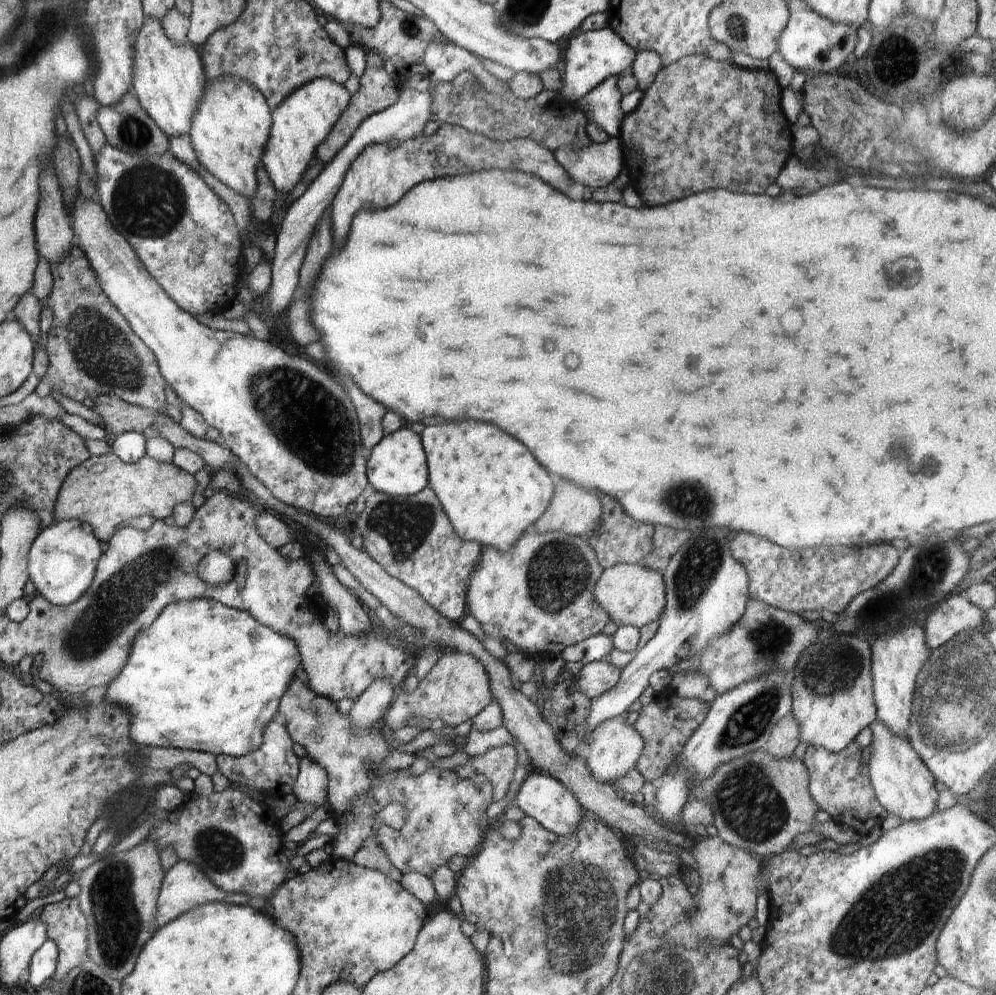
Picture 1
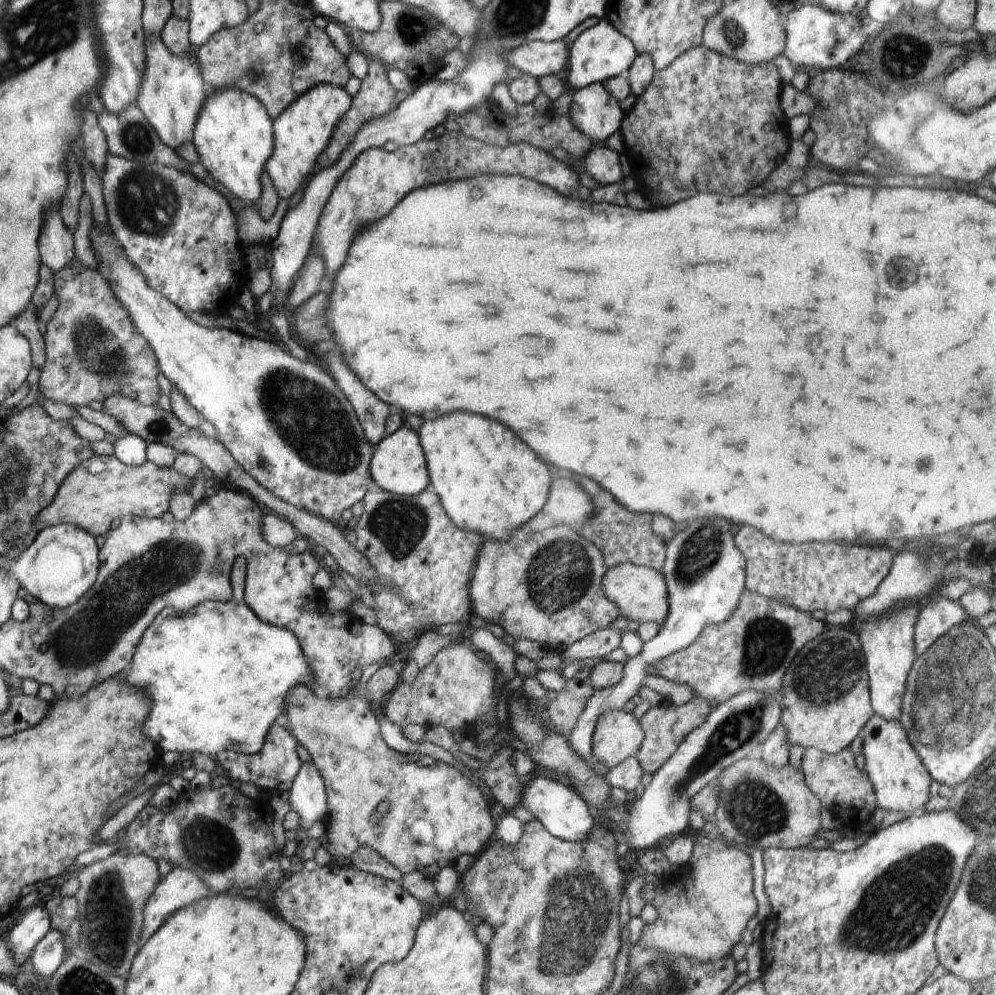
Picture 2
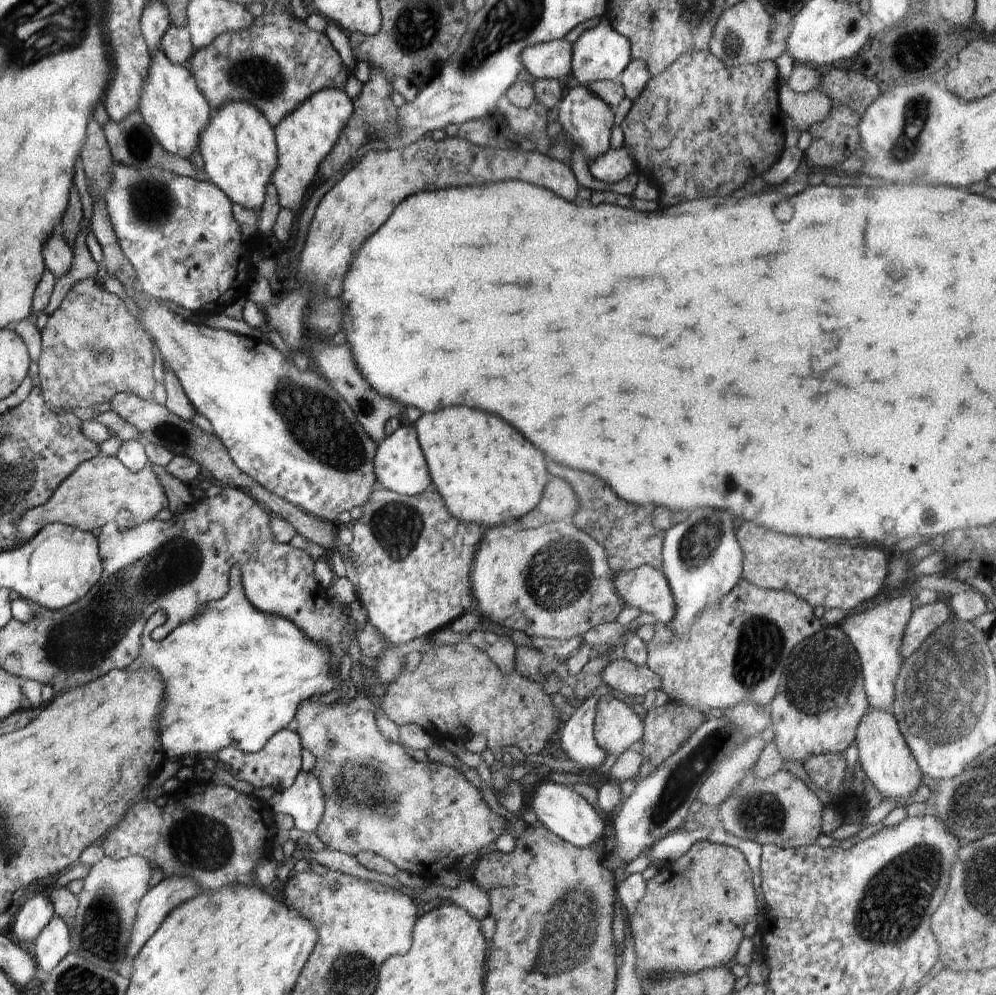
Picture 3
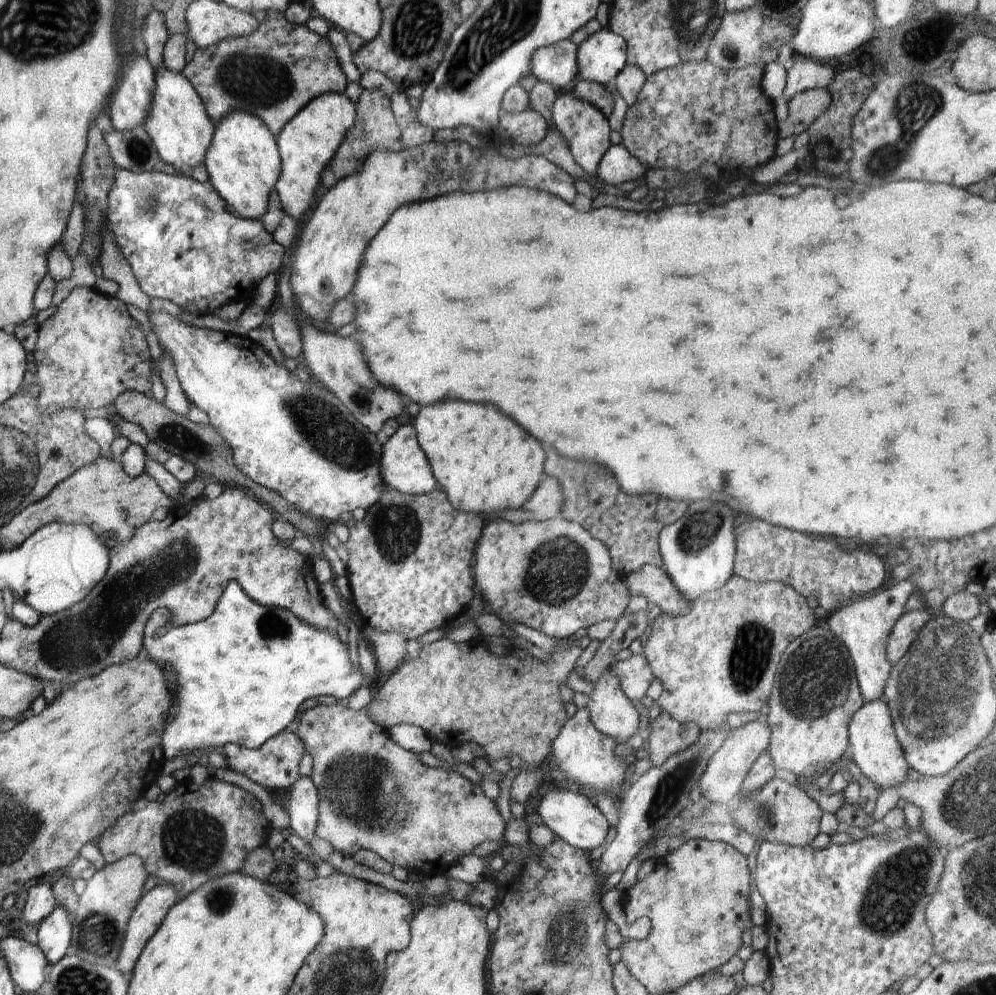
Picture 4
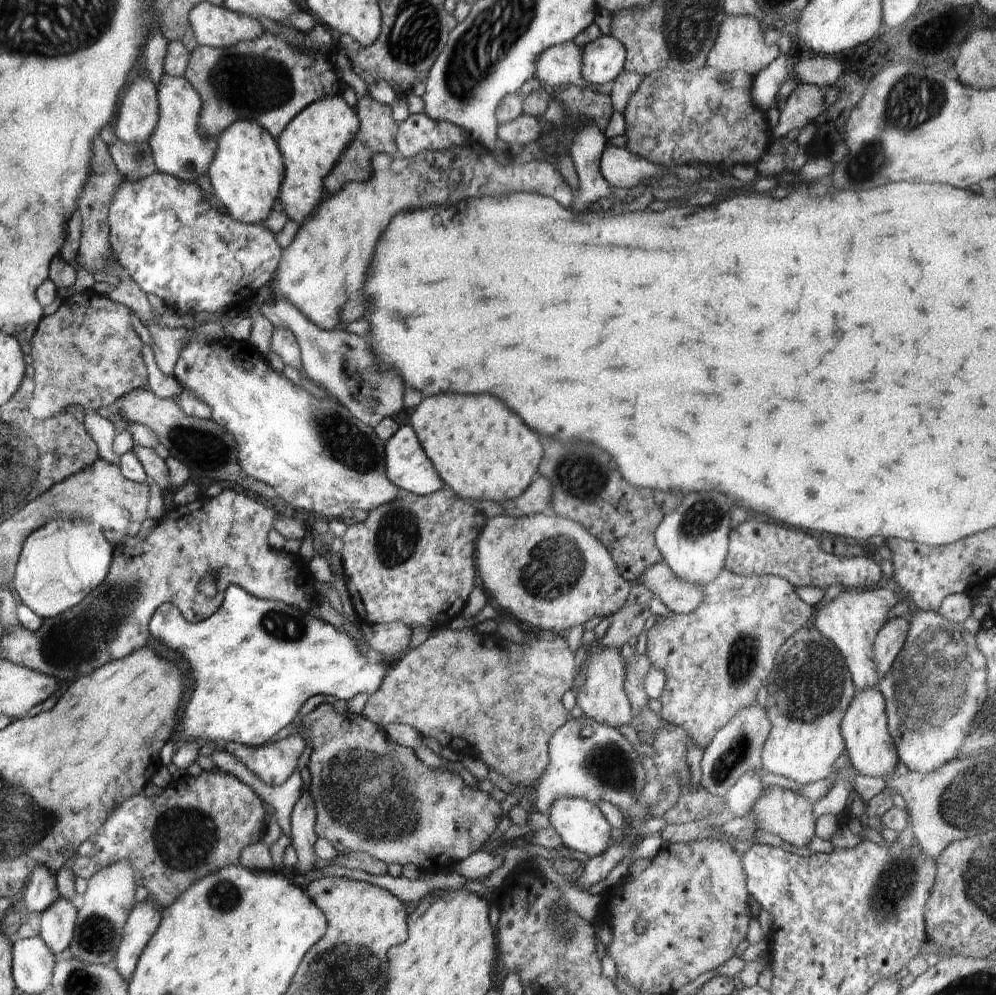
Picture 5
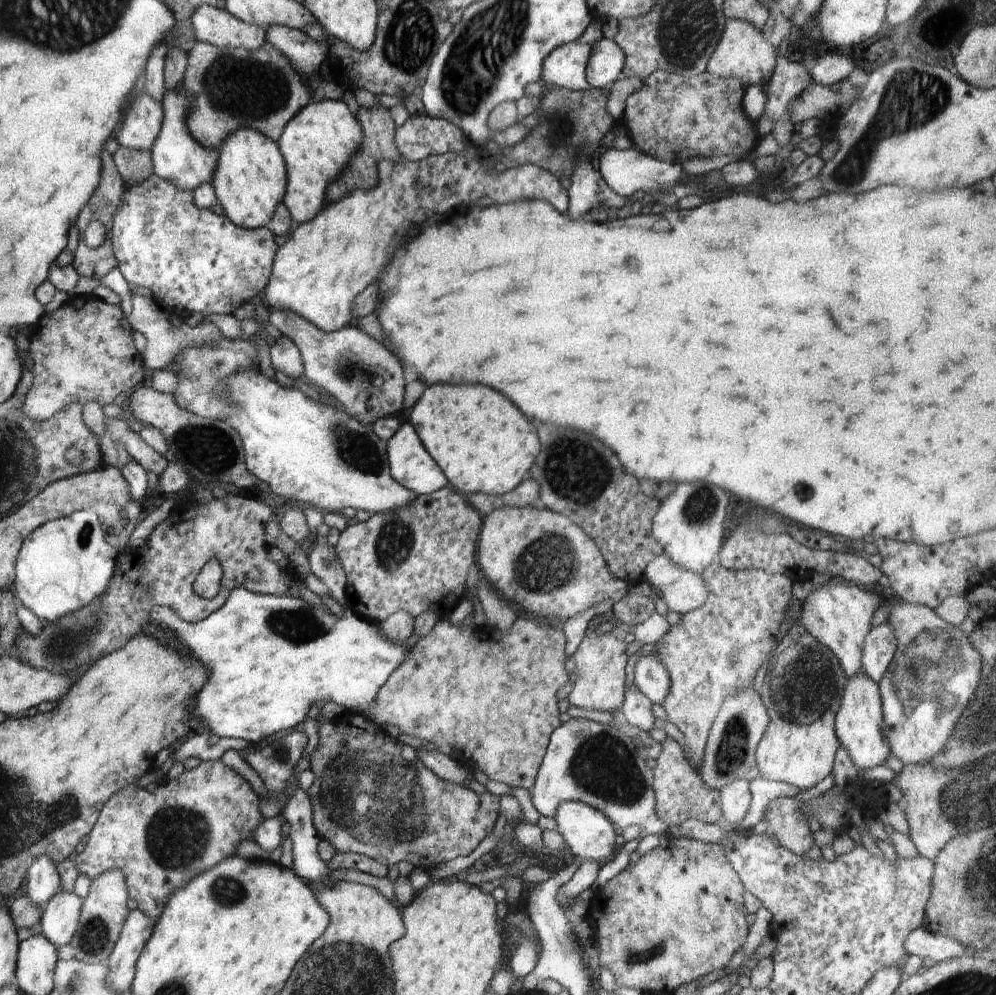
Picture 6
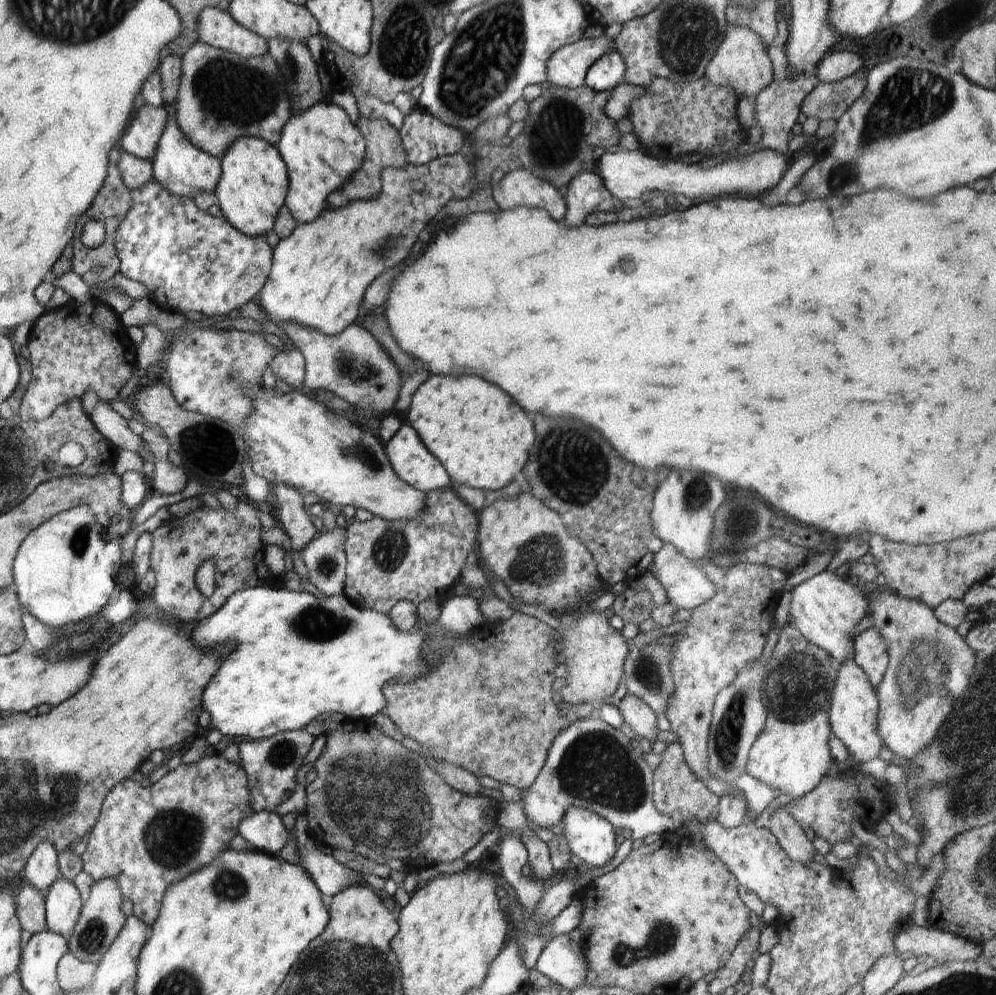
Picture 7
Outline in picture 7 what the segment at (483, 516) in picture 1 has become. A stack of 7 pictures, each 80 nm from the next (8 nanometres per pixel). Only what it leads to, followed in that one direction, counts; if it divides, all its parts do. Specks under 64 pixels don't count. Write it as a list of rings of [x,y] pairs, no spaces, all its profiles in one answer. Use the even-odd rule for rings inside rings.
[[[430,374],[427,380],[416,390],[412,397],[412,403],[408,410],[408,420],[412,428],[418,433],[425,447],[442,463],[446,472],[450,475],[452,486],[462,485],[480,490],[497,491],[504,488],[516,472],[520,472],[528,460],[528,452],[534,444],[534,428],[532,428],[532,420],[528,418],[528,414],[500,388],[496,388],[494,384],[488,384],[486,380],[478,378],[478,376],[460,376],[460,378],[444,378],[444,376],[436,376]]]

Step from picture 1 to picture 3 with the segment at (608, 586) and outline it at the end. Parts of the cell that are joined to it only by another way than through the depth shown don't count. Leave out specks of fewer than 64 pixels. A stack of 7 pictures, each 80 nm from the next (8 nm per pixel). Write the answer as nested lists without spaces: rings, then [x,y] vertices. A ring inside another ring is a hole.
[[[640,565],[639,567],[614,573],[613,583],[617,594],[628,606],[634,606],[641,612],[648,612],[655,618],[655,623],[668,625],[676,612],[675,599],[666,580],[663,570],[650,565]]]

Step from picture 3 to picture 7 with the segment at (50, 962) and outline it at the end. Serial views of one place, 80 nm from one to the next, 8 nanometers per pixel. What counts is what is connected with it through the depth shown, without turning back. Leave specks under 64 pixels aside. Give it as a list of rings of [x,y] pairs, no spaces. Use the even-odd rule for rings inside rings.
[[[61,876],[56,884],[52,886],[51,890],[48,891],[45,898],[45,917],[47,929],[57,935],[68,938],[75,927],[77,920],[79,919],[79,914],[81,913],[81,908],[84,903],[84,900],[80,898],[80,893],[74,886],[74,883],[67,881]]]

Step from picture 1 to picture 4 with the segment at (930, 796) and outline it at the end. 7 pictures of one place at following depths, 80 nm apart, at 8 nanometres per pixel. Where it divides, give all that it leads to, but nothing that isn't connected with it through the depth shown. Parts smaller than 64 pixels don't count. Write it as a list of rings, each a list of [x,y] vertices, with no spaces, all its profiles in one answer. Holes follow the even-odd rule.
[[[885,699],[864,703],[858,712],[853,714],[849,722],[849,743],[852,750],[852,760],[860,768],[862,774],[883,789],[901,785],[908,780],[908,770],[911,766],[905,759],[904,751],[897,739],[891,719],[891,712]]]

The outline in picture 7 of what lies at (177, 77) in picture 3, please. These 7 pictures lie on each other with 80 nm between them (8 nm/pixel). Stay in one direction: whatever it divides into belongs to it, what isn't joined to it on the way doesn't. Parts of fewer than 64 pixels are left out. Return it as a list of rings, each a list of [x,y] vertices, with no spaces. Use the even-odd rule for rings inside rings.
[[[176,102],[174,106],[168,108],[168,120],[166,130],[159,140],[158,150],[154,159],[151,160],[153,166],[153,178],[176,196],[193,198],[202,191],[210,191],[216,188],[216,183],[220,178],[221,159],[208,154],[188,140],[188,137],[181,131],[180,125],[175,119]]]

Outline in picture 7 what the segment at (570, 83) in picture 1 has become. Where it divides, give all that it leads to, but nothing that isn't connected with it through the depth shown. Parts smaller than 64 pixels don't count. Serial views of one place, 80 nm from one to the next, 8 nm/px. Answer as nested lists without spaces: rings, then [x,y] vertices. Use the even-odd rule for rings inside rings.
[[[616,48],[607,50],[596,62],[589,66],[585,76],[585,85],[593,91],[611,91],[620,82],[626,72],[623,56]]]

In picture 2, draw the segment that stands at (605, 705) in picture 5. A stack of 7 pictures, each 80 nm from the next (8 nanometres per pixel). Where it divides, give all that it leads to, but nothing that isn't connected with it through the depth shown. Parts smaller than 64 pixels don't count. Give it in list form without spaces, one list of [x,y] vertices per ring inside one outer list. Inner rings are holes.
[[[609,710],[597,720],[590,761],[601,762],[610,770],[616,768],[626,758],[636,756],[644,736],[643,728],[632,713]]]

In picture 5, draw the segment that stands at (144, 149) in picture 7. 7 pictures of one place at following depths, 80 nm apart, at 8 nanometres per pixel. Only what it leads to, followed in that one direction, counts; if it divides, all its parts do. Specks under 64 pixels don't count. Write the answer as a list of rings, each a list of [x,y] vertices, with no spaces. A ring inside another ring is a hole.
[[[146,74],[138,76],[125,90],[113,128],[122,142],[147,141],[159,120],[158,88]]]

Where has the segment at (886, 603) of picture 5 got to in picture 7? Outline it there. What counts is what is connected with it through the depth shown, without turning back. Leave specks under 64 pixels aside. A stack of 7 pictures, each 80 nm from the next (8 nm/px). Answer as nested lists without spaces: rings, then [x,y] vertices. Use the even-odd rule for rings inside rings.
[[[824,570],[813,577],[799,580],[792,588],[789,622],[815,645],[823,648],[839,665],[853,660],[853,640],[858,622],[868,614],[869,602],[849,578],[841,579]]]

